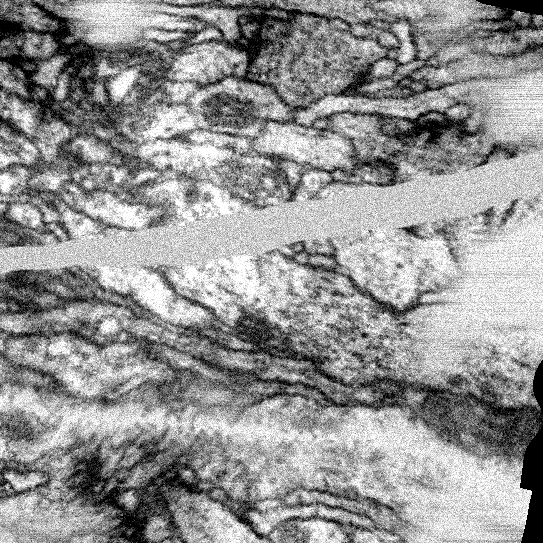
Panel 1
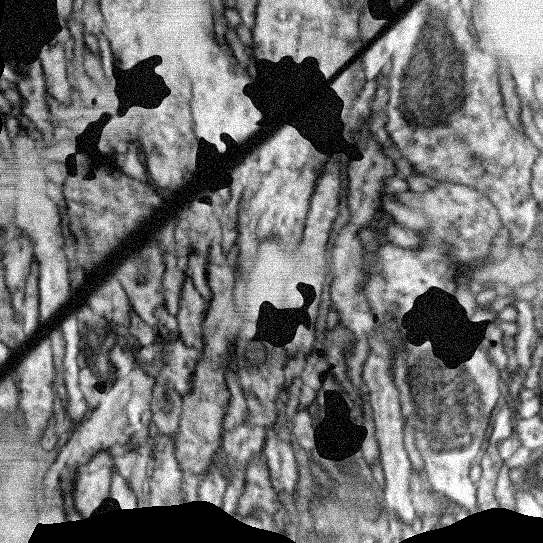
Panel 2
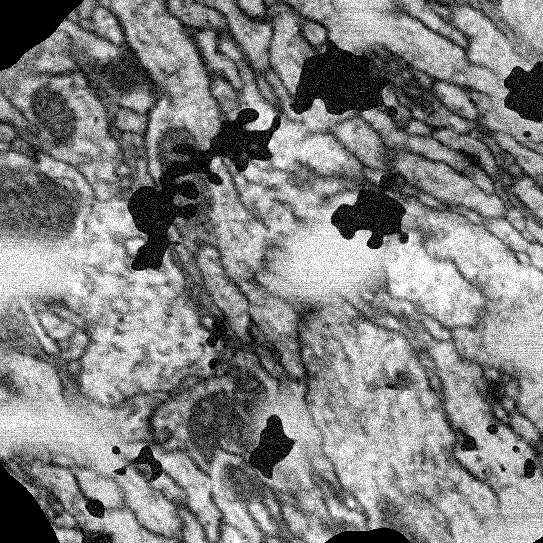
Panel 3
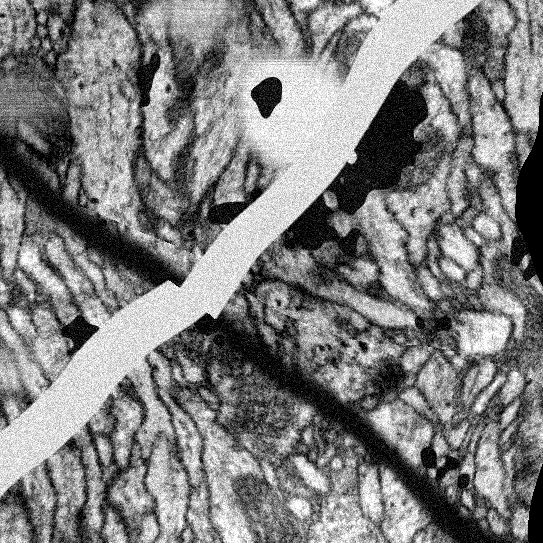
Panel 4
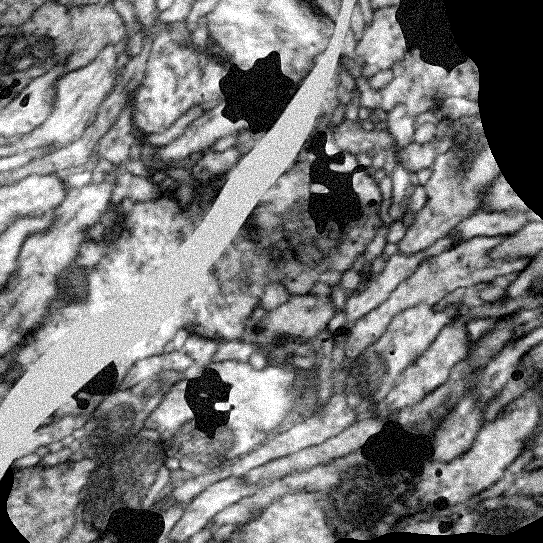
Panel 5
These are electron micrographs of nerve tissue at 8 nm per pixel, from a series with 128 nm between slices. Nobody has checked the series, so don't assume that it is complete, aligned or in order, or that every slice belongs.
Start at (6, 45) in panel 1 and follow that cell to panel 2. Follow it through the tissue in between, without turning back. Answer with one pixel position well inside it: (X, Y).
(119, 419)

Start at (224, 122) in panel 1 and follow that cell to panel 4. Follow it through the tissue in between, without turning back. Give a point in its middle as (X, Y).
(167, 478)

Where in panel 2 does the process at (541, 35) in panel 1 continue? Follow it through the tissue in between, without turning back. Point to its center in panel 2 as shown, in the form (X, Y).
(53, 59)

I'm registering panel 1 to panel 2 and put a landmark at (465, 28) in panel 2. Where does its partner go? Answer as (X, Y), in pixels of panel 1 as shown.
(376, 481)

